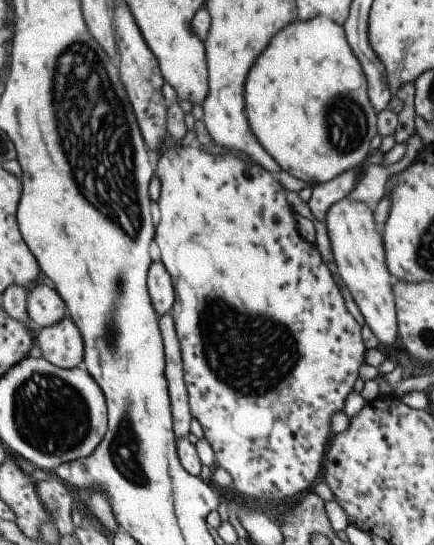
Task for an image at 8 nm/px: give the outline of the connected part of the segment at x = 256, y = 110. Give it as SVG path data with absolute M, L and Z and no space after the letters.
M325 16L310 22L294 21L280 35L274 35L262 57L248 71L243 97L250 132L279 169L293 178L324 184L363 164L370 155L370 141L377 135L377 113L367 99L361 66L347 45L342 27Z

